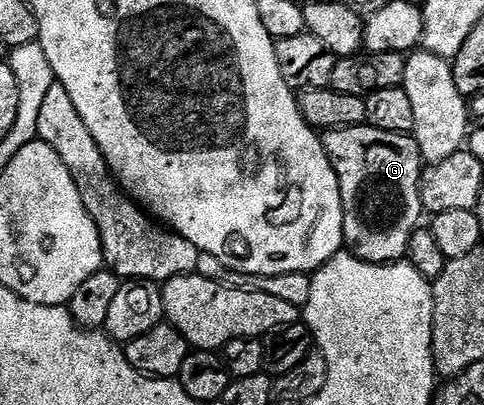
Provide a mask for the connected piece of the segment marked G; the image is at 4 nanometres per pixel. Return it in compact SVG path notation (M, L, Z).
M339 127L335 131L322 132L323 148L329 157L329 161L333 165L333 169L339 178L341 185L341 201L343 202L343 242L346 250L350 254L356 255L359 259L363 259L366 263L394 263L402 260L409 249L409 241L413 237L413 233L420 230L422 219L425 219L423 210L423 202L421 201L421 181L425 170L425 160L419 151L417 141L410 134L402 135L401 133L385 133L376 127Z

